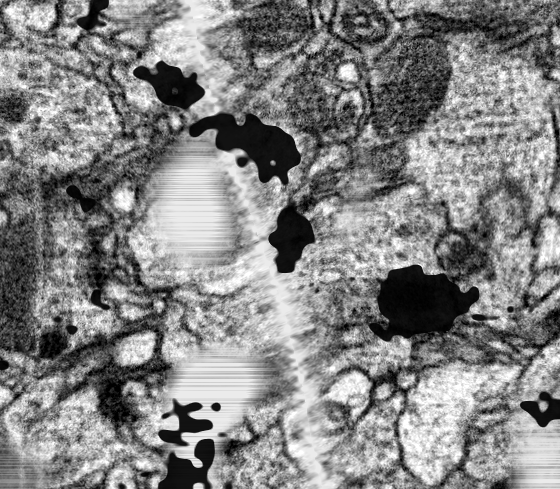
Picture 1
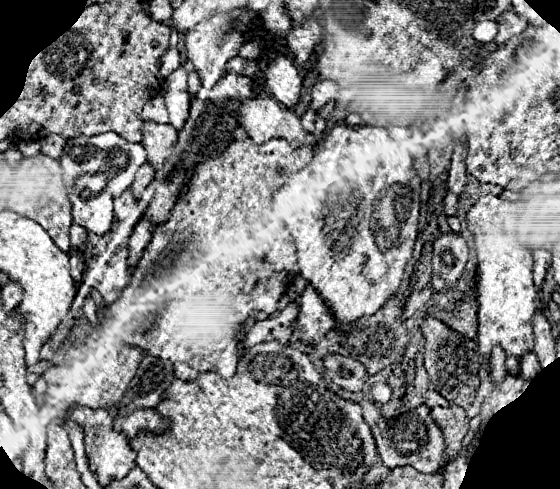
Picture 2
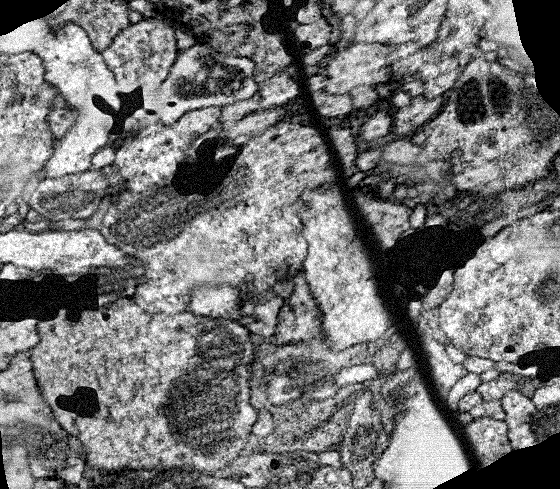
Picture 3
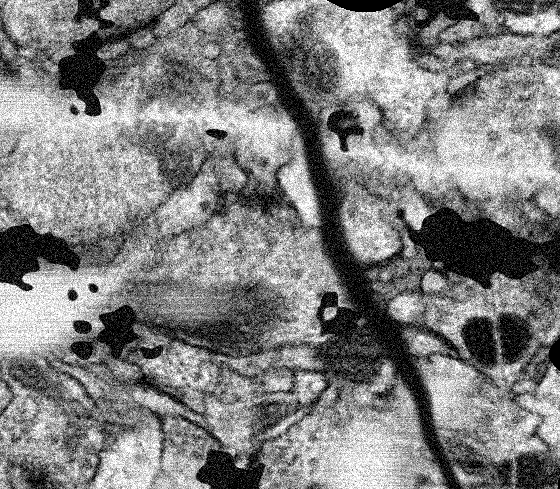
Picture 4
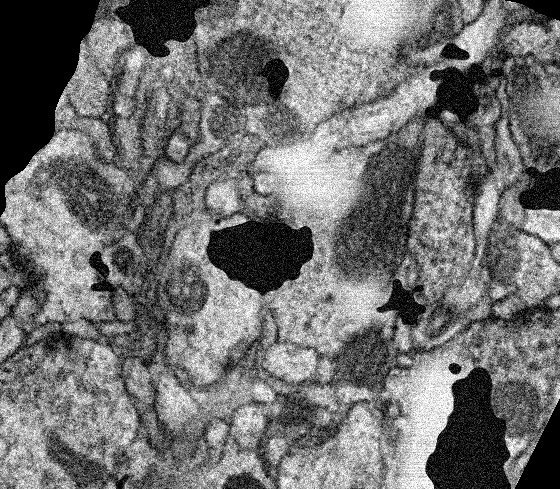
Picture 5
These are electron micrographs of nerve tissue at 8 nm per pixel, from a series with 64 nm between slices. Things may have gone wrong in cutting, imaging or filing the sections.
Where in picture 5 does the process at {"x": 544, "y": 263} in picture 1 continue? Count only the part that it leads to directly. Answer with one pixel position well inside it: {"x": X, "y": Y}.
{"x": 430, "y": 22}

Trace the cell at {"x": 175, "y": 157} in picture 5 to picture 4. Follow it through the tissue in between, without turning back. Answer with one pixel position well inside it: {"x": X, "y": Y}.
{"x": 260, "y": 95}

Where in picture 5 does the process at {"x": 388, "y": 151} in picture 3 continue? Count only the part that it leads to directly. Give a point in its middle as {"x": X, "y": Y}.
{"x": 249, "y": 425}

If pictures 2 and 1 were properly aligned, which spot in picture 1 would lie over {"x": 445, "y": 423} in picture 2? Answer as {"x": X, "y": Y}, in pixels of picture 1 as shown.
{"x": 331, "y": 4}

